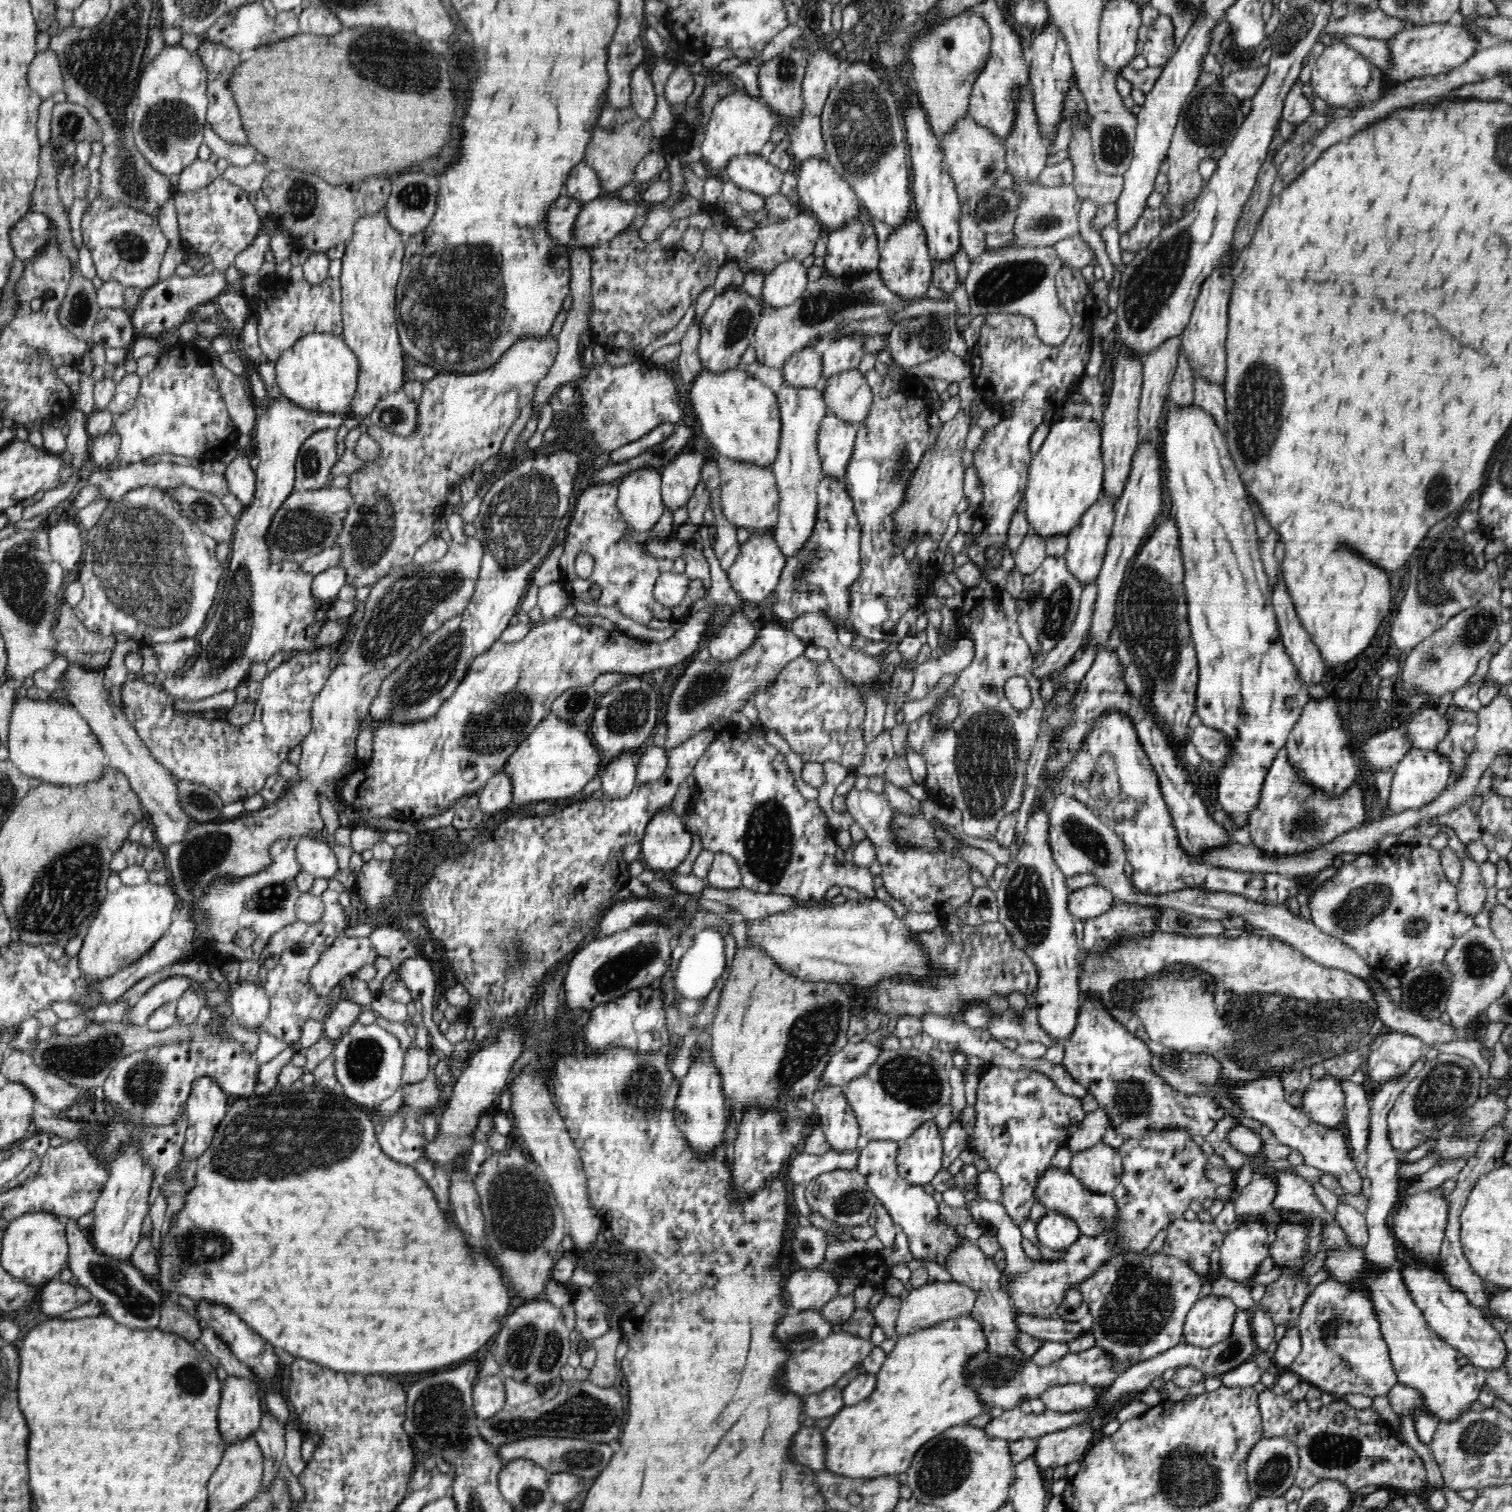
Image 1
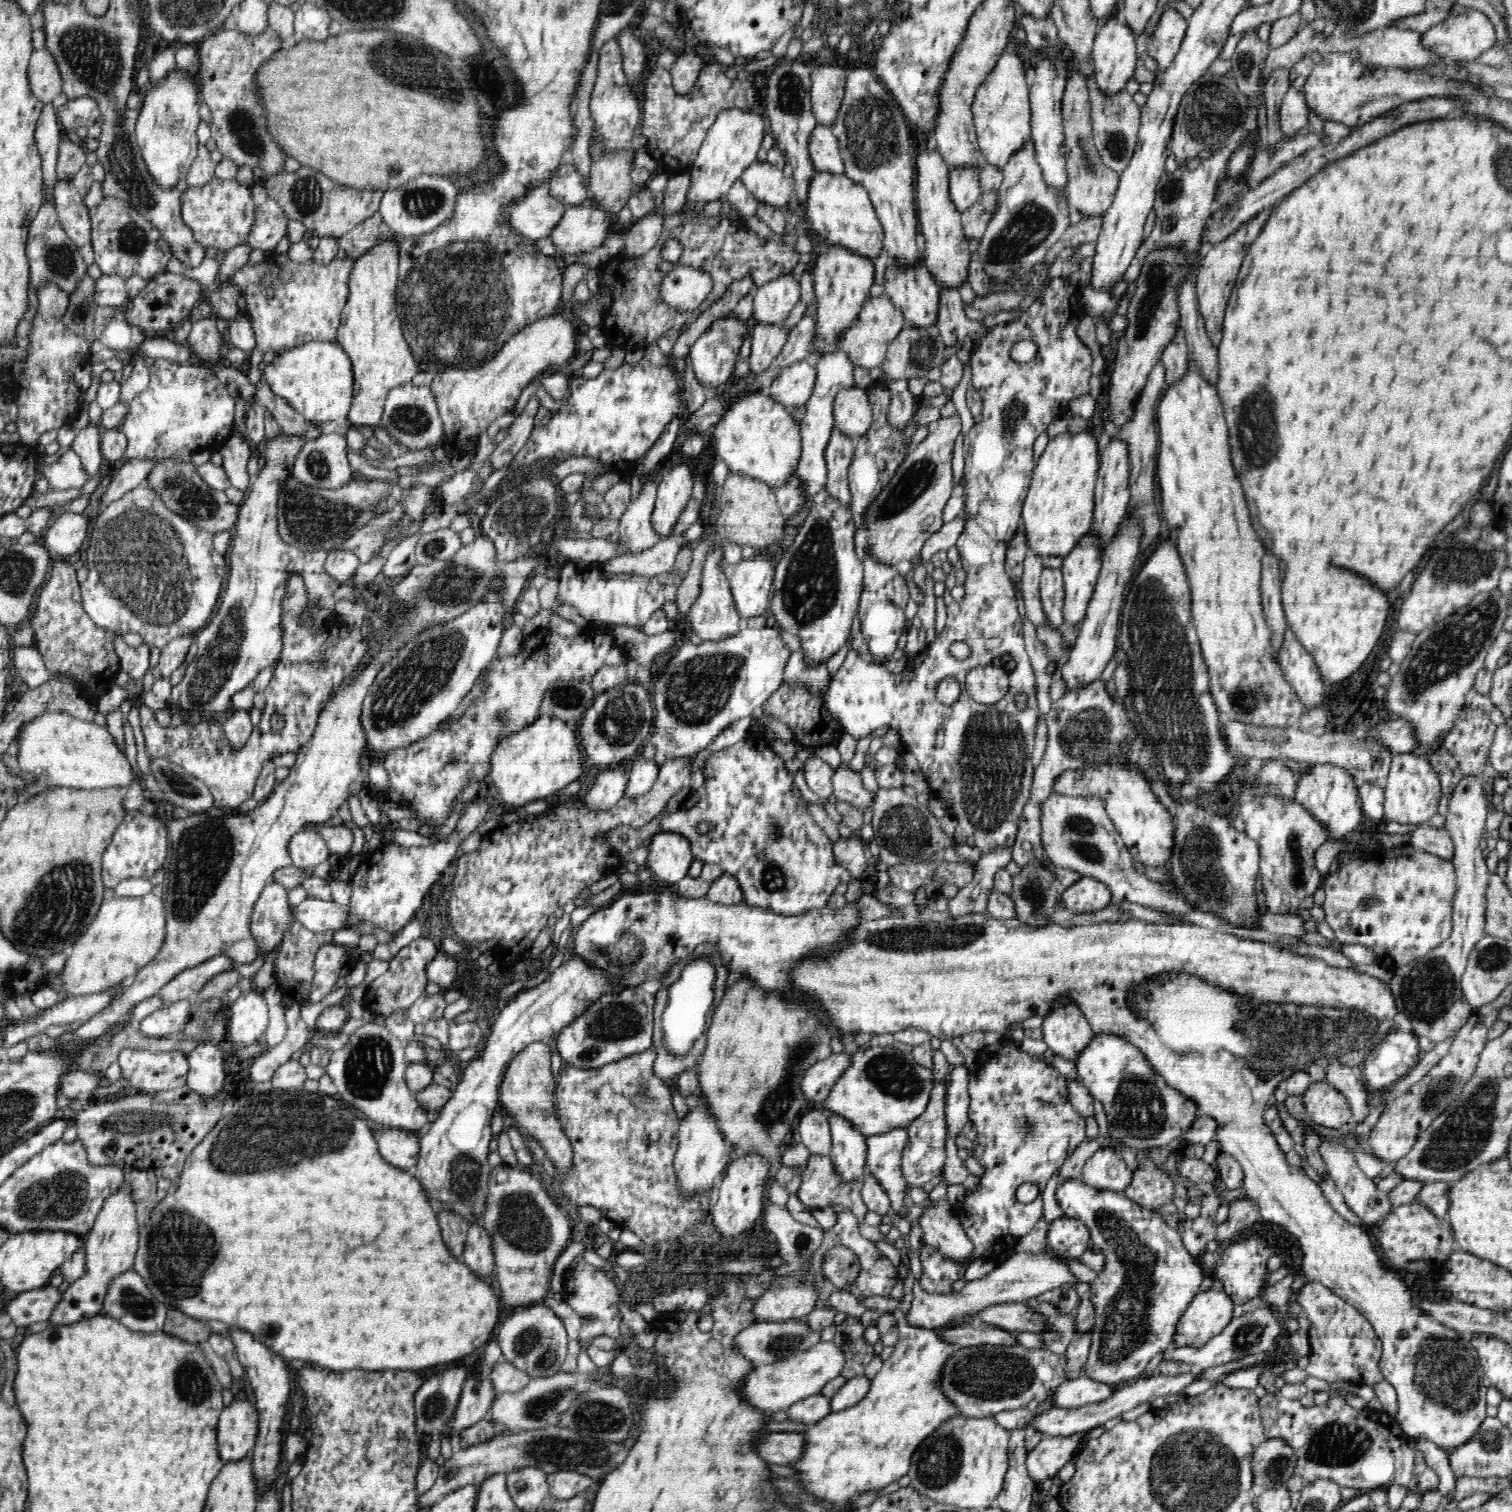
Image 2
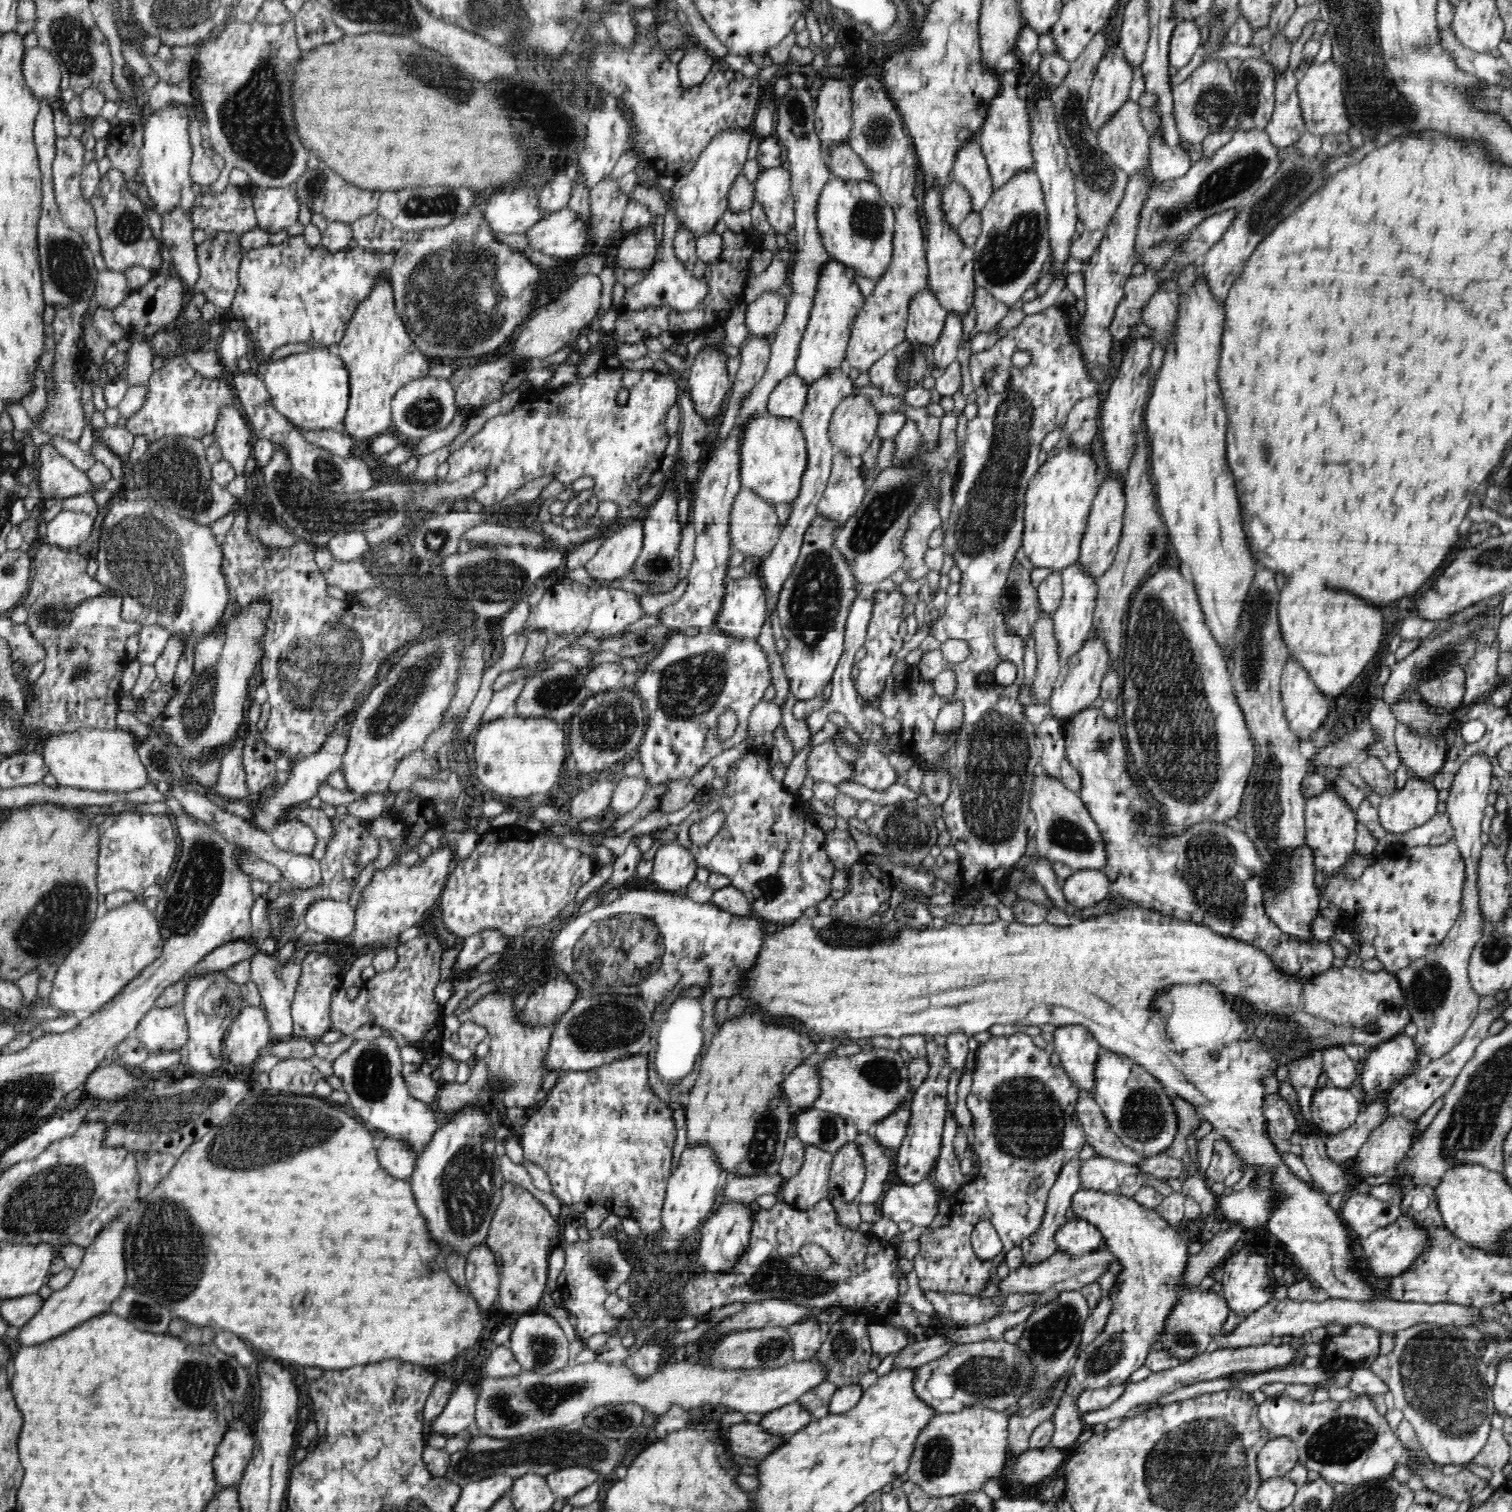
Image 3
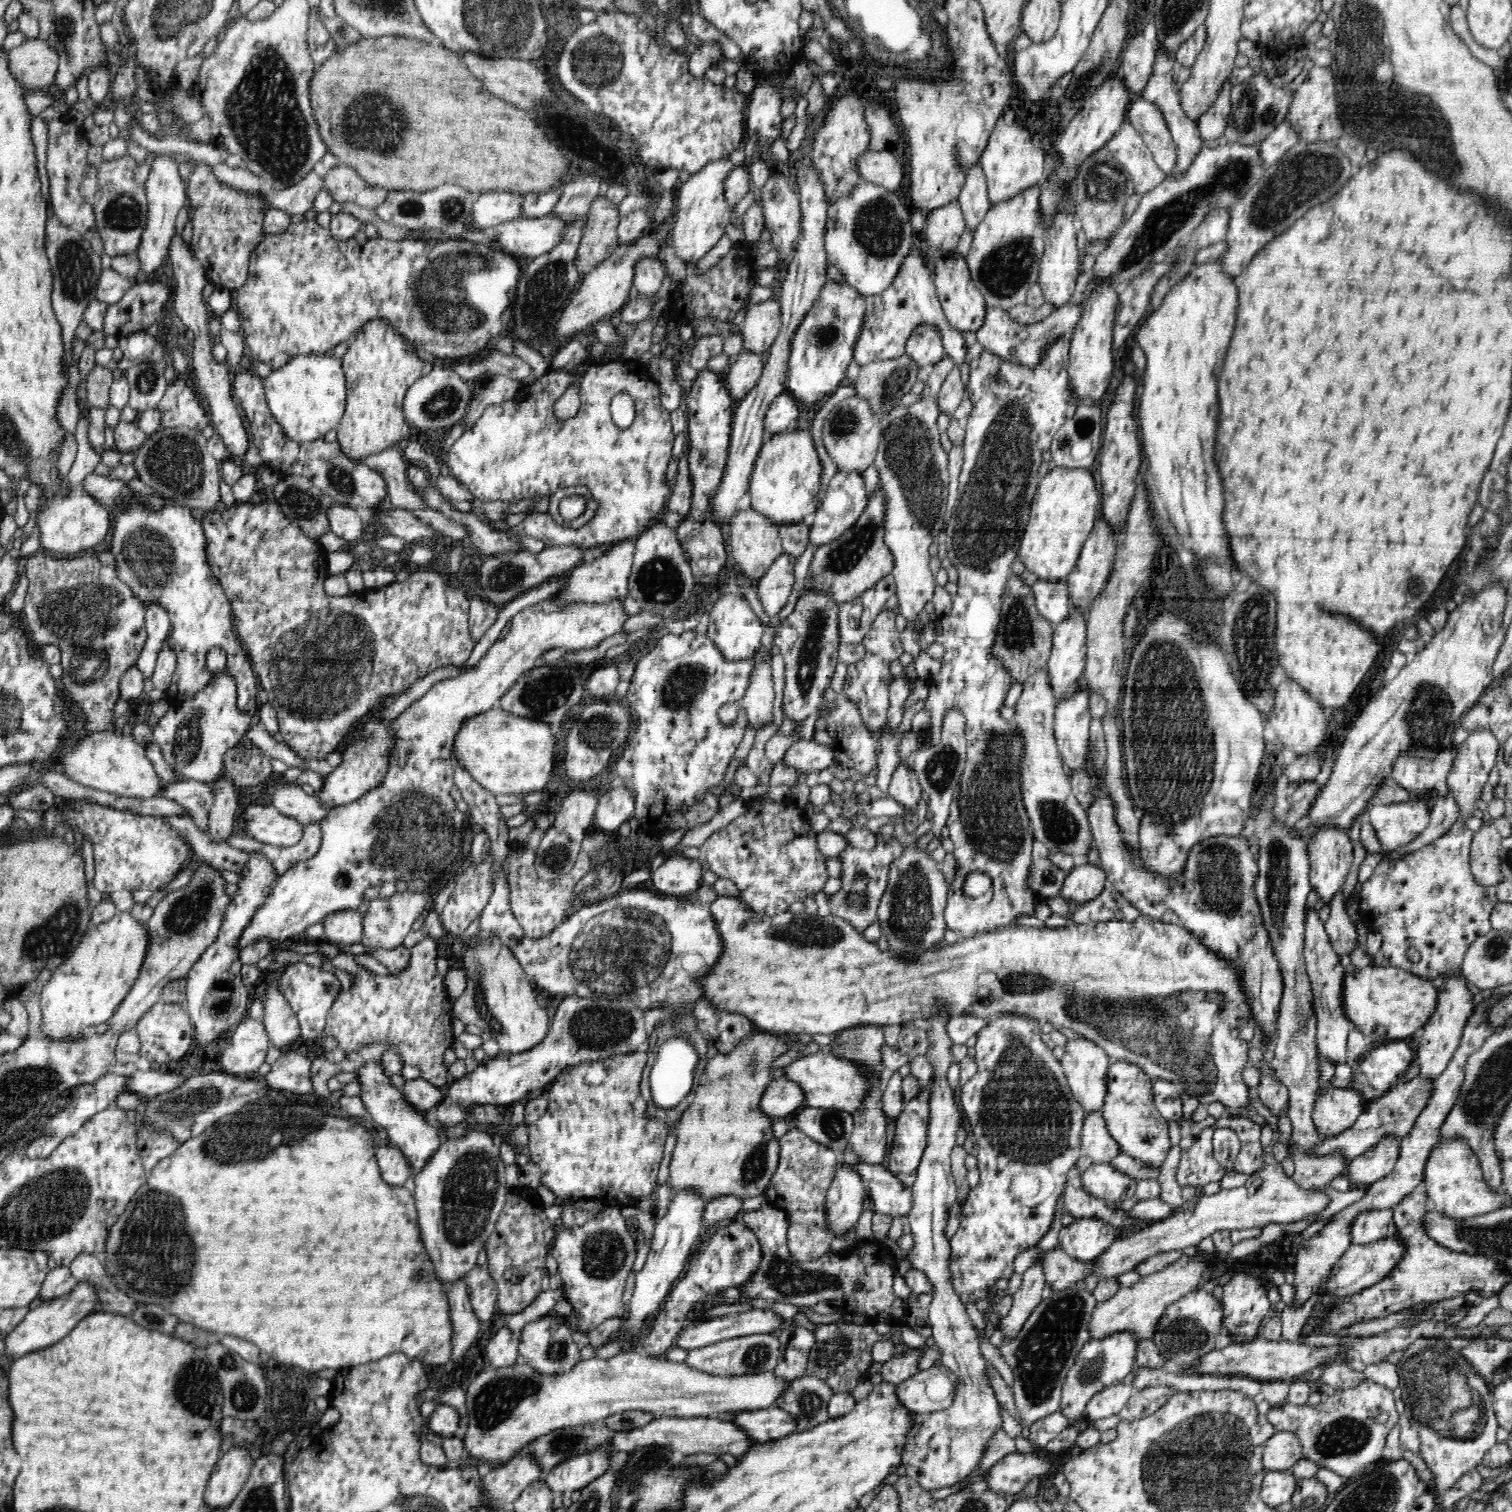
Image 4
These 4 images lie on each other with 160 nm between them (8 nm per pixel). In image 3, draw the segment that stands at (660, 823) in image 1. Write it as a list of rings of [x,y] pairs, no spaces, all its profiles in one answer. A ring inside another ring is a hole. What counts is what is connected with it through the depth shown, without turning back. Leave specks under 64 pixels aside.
[[[666,843],[654,855],[651,874],[660,890],[681,894],[695,878],[698,867],[688,849],[676,843]]]

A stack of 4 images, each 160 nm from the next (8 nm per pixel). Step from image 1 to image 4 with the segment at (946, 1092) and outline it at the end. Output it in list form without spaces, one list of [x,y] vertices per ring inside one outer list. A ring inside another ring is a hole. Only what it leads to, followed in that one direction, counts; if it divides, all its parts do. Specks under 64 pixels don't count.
[[[812,1053],[804,1057],[793,1055],[790,1064],[785,1068],[785,1080],[796,1082],[804,1093],[806,1107],[836,1108],[854,1114],[860,1108],[861,1099],[868,1091],[868,1077],[864,1069],[854,1061],[836,1057],[832,1053]]]

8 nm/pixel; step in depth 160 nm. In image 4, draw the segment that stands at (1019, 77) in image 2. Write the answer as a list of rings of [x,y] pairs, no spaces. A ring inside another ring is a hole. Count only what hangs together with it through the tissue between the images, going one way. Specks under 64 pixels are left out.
[[[1002,112],[991,137],[988,139],[987,148],[979,160],[979,164],[984,169],[988,200],[991,205],[998,206],[1000,201],[1011,200],[1020,192],[1026,192],[1031,186],[1040,182],[1044,178],[1044,160],[1045,151],[1032,145],[1032,134],[1024,122],[1014,119],[1012,124],[1006,124]]]

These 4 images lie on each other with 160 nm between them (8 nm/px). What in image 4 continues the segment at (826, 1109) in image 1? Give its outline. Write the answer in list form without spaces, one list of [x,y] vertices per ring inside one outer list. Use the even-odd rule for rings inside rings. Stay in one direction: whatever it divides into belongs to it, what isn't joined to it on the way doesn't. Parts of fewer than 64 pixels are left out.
[[[840,1165],[835,1178],[827,1188],[827,1228],[834,1232],[834,1238],[850,1231],[864,1211],[862,1204],[868,1192],[862,1177],[850,1165]]]

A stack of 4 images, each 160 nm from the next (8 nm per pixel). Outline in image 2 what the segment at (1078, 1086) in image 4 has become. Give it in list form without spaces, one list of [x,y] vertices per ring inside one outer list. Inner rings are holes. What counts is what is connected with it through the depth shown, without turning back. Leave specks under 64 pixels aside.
[[[1060,997],[1051,1010],[1042,1022],[1043,1040],[1056,1055],[1075,1062],[1076,1057],[1092,1044],[1095,1033],[1078,1005],[1072,1004],[1068,997]]]

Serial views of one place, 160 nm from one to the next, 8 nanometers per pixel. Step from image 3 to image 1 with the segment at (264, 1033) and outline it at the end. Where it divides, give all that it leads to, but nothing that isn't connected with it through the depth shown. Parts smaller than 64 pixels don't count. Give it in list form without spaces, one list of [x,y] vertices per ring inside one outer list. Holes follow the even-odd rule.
[[[242,982],[231,994],[234,1018],[247,1029],[260,1029],[268,1018],[270,1003],[265,988],[260,984]]]

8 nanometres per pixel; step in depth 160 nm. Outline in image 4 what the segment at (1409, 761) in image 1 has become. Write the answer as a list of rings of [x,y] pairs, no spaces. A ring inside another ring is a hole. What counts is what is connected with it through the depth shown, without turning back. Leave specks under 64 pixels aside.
[[[1412,796],[1406,802],[1375,803],[1368,812],[1368,820],[1376,830],[1376,837],[1386,851],[1394,851],[1413,841],[1429,825],[1432,798]]]

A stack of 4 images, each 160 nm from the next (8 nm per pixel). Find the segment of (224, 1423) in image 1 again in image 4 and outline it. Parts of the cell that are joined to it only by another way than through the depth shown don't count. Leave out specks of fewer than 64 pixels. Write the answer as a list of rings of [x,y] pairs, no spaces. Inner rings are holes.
[[[229,1449],[219,1458],[204,1490],[204,1500],[211,1510],[225,1510],[232,1504],[254,1467],[250,1451]]]

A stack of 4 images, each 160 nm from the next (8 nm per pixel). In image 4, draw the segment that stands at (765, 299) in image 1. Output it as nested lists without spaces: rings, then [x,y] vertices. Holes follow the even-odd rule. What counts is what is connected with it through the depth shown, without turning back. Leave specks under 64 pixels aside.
[[[769,298],[750,305],[741,331],[743,350],[748,353],[768,353],[780,332],[780,327],[780,301]]]

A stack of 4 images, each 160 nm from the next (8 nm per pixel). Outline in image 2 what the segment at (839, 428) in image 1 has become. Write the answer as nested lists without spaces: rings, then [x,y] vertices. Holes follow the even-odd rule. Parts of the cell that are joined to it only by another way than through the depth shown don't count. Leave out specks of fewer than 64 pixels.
[[[834,425],[830,442],[828,442],[824,453],[826,467],[828,467],[828,482],[826,482],[825,489],[828,496],[836,498],[840,503],[848,506],[851,504],[848,470],[851,466],[855,449],[856,442],[846,438]]]

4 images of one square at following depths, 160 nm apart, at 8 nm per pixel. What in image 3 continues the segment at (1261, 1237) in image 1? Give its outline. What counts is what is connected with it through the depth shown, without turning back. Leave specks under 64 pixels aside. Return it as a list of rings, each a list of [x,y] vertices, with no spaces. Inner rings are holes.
[[[1239,1252],[1222,1262],[1224,1274],[1221,1280],[1221,1293],[1228,1303],[1229,1309],[1241,1318],[1256,1312],[1261,1306],[1267,1305],[1272,1297],[1272,1280],[1270,1280],[1266,1257],[1261,1253]]]

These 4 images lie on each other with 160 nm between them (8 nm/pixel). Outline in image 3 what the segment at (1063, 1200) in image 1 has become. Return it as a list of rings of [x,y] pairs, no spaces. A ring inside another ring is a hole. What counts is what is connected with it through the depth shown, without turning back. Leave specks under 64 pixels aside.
[[[1081,1187],[1071,1196],[1071,1208],[1075,1218],[1087,1220],[1100,1230],[1103,1245],[1109,1247],[1109,1250],[1115,1254],[1118,1262],[1122,1264],[1122,1272],[1116,1275],[1116,1284],[1108,1292],[1111,1311],[1106,1326],[1075,1358],[1065,1396],[1059,1401],[1055,1410],[1052,1419],[1055,1430],[1050,1446],[1059,1450],[1072,1447],[1087,1428],[1081,1421],[1080,1408],[1076,1407],[1076,1402],[1084,1390],[1098,1390],[1108,1386],[1127,1384],[1131,1374],[1145,1366],[1146,1356],[1152,1350],[1152,1344],[1158,1342],[1160,1334],[1164,1332],[1166,1318],[1168,1318],[1172,1306],[1182,1295],[1178,1291],[1178,1282],[1182,1280],[1180,1274],[1184,1274],[1186,1271],[1189,1257],[1188,1242],[1180,1230],[1164,1220],[1158,1211],[1140,1205],[1133,1197]]]

